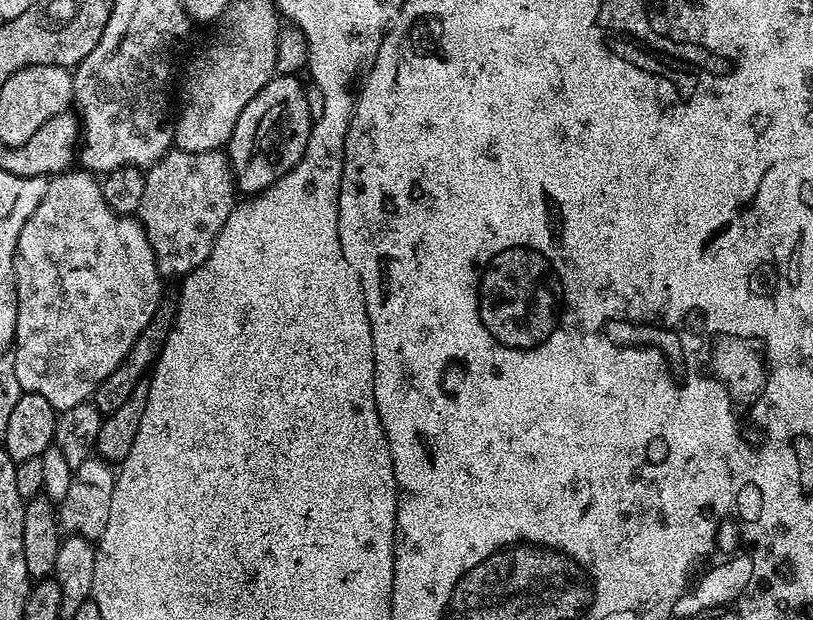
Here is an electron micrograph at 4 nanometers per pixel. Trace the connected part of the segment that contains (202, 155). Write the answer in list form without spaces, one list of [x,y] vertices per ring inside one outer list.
[[[169,150],[164,157],[147,169],[145,192],[142,194],[138,211],[138,224],[143,235],[148,235],[151,255],[156,261],[156,269],[161,277],[183,278],[196,271],[206,262],[216,235],[222,230],[226,218],[232,213],[234,199],[234,173],[223,151],[182,152]]]

